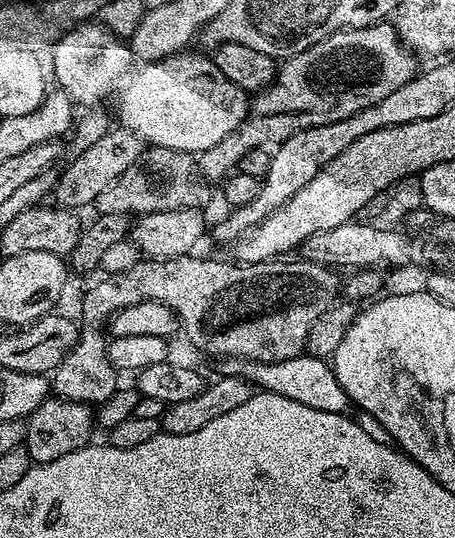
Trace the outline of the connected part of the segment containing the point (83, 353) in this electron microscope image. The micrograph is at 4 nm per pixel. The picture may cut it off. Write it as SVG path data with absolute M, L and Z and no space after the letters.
M186 256L184 258L172 258L166 262L159 262L156 260L140 260L133 268L129 268L122 274L105 274L101 279L86 292L81 298L81 318L79 317L79 337L77 344L73 351L64 358L63 361L56 367L51 376L52 391L58 396L70 399L73 402L83 402L88 405L101 405L107 401L119 387L119 372L114 368L110 362L107 324L109 319L121 310L124 306L131 304L139 304L147 300L155 300L167 304L167 308L171 308L175 312L180 329L185 330L185 334L189 337L189 342L197 350L202 350L205 354L214 354L217 360L224 360L227 358L246 358L252 362L278 362L279 360L291 360L295 356L305 353L305 341L307 340L307 332L311 328L311 324L315 322L322 315L323 311L328 310L336 299L336 292L338 294L341 282L336 278L336 274L332 269L326 266L320 266L317 263L306 262L304 260L296 260L297 262L289 262L293 260L273 259L267 262L247 262L238 264L236 261L220 262L217 258L197 258L198 256Z

